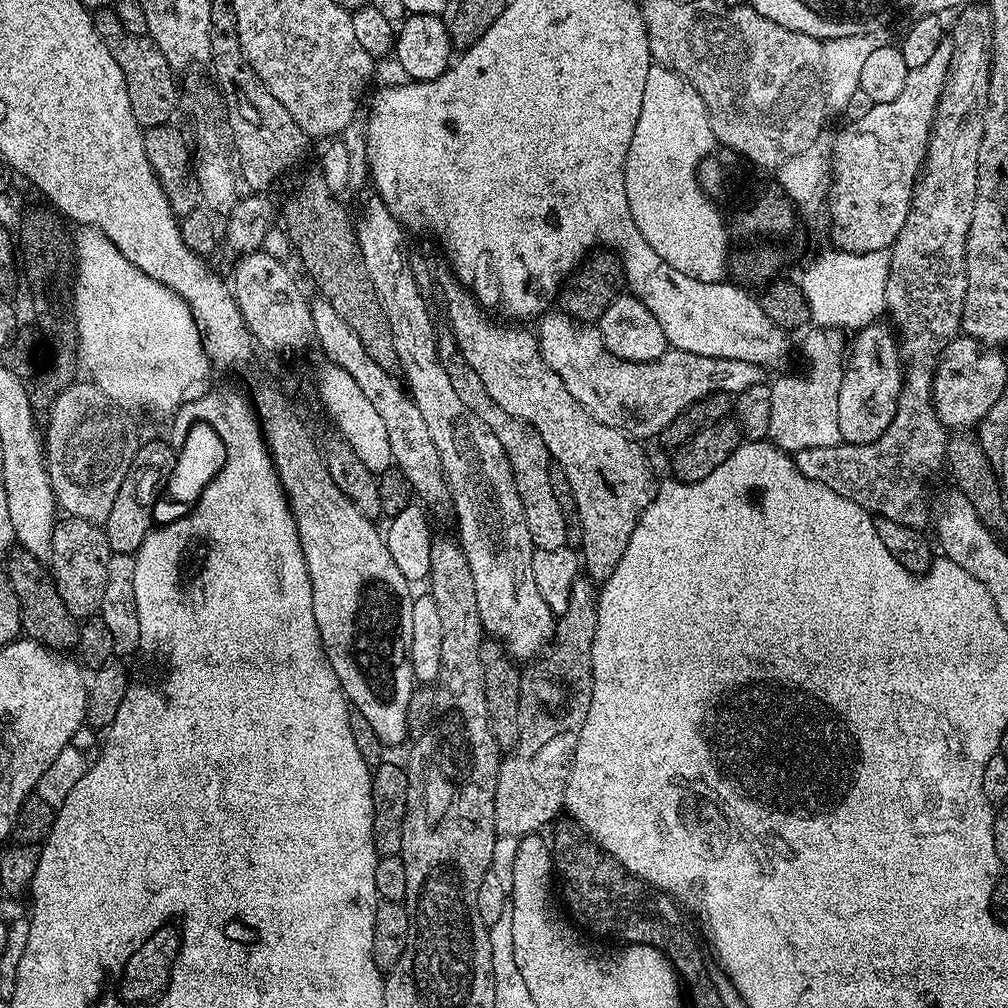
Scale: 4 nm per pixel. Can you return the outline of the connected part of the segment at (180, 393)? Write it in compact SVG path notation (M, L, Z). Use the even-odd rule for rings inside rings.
M81 227L74 236L74 265L76 285L72 288L72 312L76 315L76 332L80 335L78 364L89 372L91 383L100 388L115 404L125 410L145 408L165 418L171 417L184 403L188 387L199 378L200 372L210 368L204 352L204 341L192 317L190 306L177 292L162 286L154 278L142 274L134 262L126 262L97 228Z

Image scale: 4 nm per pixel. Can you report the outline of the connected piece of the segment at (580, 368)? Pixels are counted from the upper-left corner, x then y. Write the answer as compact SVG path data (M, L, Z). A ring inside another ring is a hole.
M548 310L539 317L538 323L540 325L534 328L534 335L538 341L538 347L540 350L540 357L548 363L550 370L554 370L554 374L558 374L558 378L562 378L564 383L564 389L573 396L574 399L579 402L584 409L586 409L593 418L598 422L602 422L606 426L610 426L614 430L619 432L625 432L626 435L633 438L644 438L640 436L656 436L659 437L666 430L666 426L670 426L670 422L674 422L674 418L678 418L678 414L682 414L682 410L686 410L696 400L706 398L710 394L715 392L727 392L729 394L735 394L742 390L750 390L750 386L761 383L762 369L754 362L739 361L738 358L706 358L702 354L690 354L686 350L678 350L674 347L669 347L664 353L658 357L657 360L651 360L650 362L642 362L638 364L636 362L630 362L629 360L623 360L613 354L609 348L605 348L604 340L600 337L600 329L596 326L578 326L577 321L573 320L571 316L566 315L562 310Z

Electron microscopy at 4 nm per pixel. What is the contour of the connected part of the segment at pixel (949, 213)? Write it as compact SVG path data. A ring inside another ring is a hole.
M987 3L968 4L960 12L960 17L956 20L956 25L951 25L950 28L950 43L952 46L952 57L950 58L950 70L948 77L944 83L944 88L940 92L940 101L938 102L938 110L936 117L932 123L932 129L928 135L928 149L926 150L926 158L924 159L924 167L920 172L916 181L915 188L912 192L912 203L909 213L906 214L906 220L902 226L902 230L898 234L898 238L893 242L890 255L888 256L888 281L886 282L886 298L884 299L884 307L887 315L892 315L891 323L897 324L900 327L898 331L898 340L902 345L902 356L906 361L907 371L902 376L902 387L900 389L900 397L898 398L898 406L894 418L890 422L890 426L886 426L886 430L874 442L869 444L845 444L843 442L834 446L817 446L813 449L802 449L801 452L795 453L796 470L799 475L806 476L818 484L825 484L828 491L842 494L842 498L850 498L850 502L854 502L859 508L864 508L873 517L881 520L893 520L894 522L902 522L902 526L910 526L921 530L927 529L927 524L930 524L930 508L928 512L928 479L935 474L936 471L943 469L946 464L948 455L948 437L949 429L945 428L943 422L938 418L936 413L936 405L932 402L932 381L933 377L928 376L924 371L929 371L930 365L939 357L941 351L950 341L955 340L958 333L961 331L960 318L962 316L962 306L966 298L966 286L968 279L966 278L966 238L970 234L970 218L974 218L974 206L976 205L976 191L978 190L978 150L982 150L982 134L984 133L984 107L988 105L988 91L990 90L990 70L992 69L992 15L988 9Z

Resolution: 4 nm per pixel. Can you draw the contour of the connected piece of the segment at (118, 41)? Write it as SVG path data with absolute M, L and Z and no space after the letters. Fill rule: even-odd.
M102 8L95 13L98 38L106 42L106 50L110 50L114 62L122 70L122 78L126 78L126 90L130 94L130 110L140 123L141 129L153 128L169 123L176 112L176 80L174 70L166 62L162 50L152 41L149 35L130 34L122 22L118 22L118 14L112 8Z

